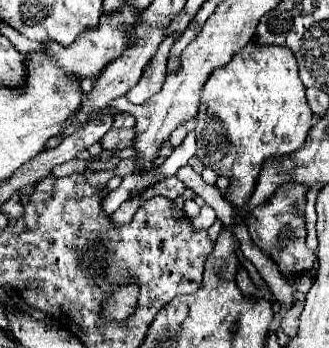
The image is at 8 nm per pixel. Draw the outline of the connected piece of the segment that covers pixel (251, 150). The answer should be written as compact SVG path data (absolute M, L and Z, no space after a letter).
M247 43L243 51L239 51L233 61L217 69L201 91L201 107L195 117L197 121L197 157L205 167L211 167L219 177L229 177L231 185L225 195L233 203L233 207L247 207L247 199L253 195L255 183L259 179L259 171L265 159L285 157L299 149L305 143L309 129L313 127L313 113L305 99L305 87L297 75L295 55L287 47L271 45L263 47L259 43Z

